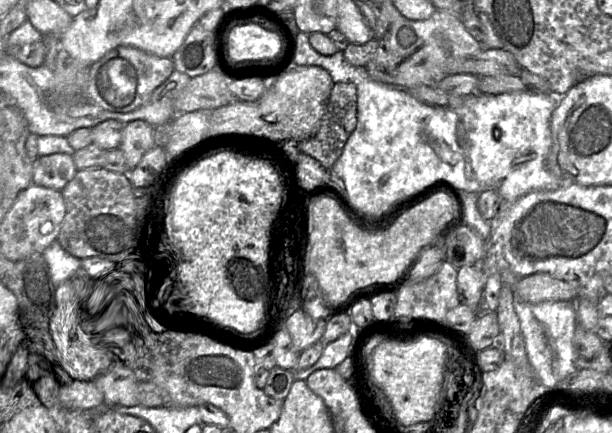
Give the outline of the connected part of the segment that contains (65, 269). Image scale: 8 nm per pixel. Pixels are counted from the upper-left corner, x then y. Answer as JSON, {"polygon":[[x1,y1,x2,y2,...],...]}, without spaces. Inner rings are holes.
{"polygon":[[57,239,45,249,43,256,56,286,66,277,79,278,79,274,83,274,80,259,64,250]]}

